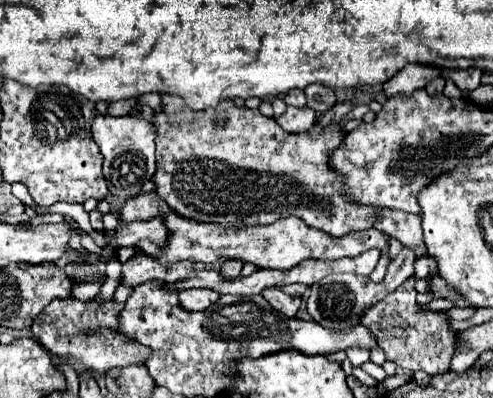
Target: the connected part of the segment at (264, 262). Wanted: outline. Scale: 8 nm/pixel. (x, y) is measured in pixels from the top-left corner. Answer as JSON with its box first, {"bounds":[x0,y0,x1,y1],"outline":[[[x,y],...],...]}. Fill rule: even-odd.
{"bounds":[119,193,389,283],"outline":[[[141,193],[133,199],[129,199],[121,209],[119,221],[129,223],[135,219],[151,219],[161,215],[167,225],[169,225],[169,241],[163,249],[159,249],[155,243],[151,241],[141,241],[139,249],[145,251],[151,257],[157,257],[159,261],[165,261],[165,265],[175,263],[175,261],[201,261],[201,263],[213,263],[221,257],[233,257],[233,259],[241,259],[247,263],[253,263],[257,267],[263,269],[291,269],[297,263],[305,261],[305,259],[341,259],[341,257],[355,257],[371,247],[381,249],[381,259],[375,267],[375,271],[371,273],[371,281],[381,283],[385,273],[387,273],[387,265],[389,265],[389,255],[387,255],[387,235],[377,231],[377,229],[367,229],[367,231],[357,231],[357,233],[349,233],[345,237],[331,237],[327,233],[321,233],[319,229],[307,227],[305,221],[301,221],[299,217],[287,217],[287,219],[277,219],[271,225],[261,225],[261,227],[221,227],[221,225],[211,225],[211,223],[197,223],[191,219],[185,219],[181,215],[175,215],[165,201],[161,201],[155,193]]]}

